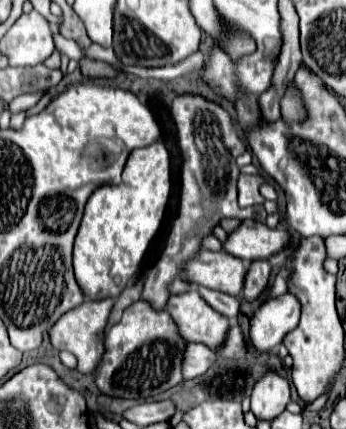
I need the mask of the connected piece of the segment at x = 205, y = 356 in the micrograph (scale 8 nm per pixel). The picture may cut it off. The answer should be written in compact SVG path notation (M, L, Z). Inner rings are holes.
M190 343L190 349L184 357L184 379L196 379L204 375L216 361L216 353L202 345L202 343Z

